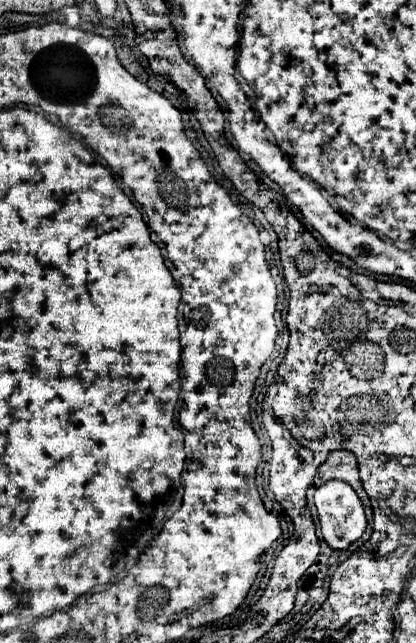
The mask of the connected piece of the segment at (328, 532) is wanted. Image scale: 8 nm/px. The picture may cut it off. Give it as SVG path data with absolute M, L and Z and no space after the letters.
M341 480L325 482L315 492L315 506L317 506L317 514L319 514L319 524L321 524L321 536L329 548L347 550L353 542L357 542L363 536L365 526L367 526L363 504L349 484L341 482Z

